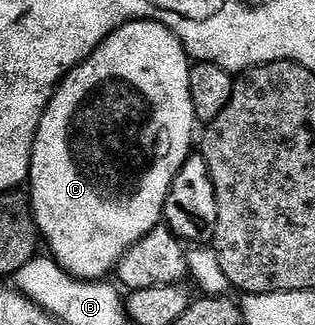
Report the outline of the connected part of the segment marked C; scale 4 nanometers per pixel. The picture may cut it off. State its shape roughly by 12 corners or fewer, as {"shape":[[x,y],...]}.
{"shape":[[152,19],[59,83],[31,150],[50,258],[103,281],[193,154]]}

